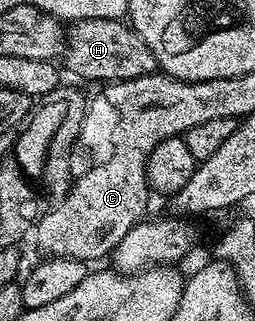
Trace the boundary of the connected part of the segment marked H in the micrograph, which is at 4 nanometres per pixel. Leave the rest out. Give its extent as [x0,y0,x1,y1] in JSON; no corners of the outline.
[65,19,157,83]

